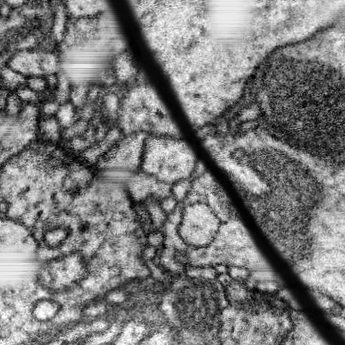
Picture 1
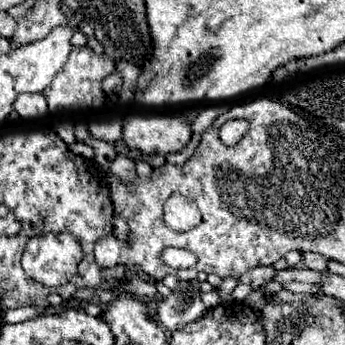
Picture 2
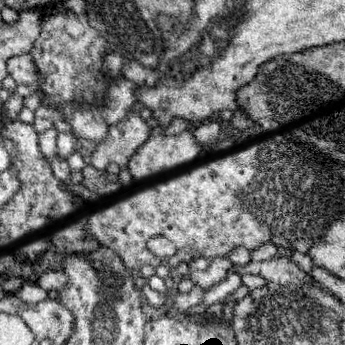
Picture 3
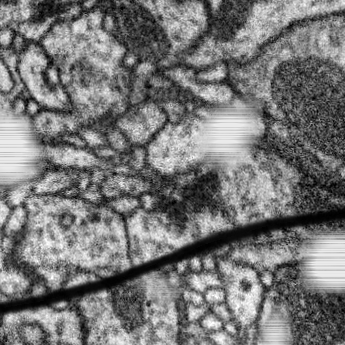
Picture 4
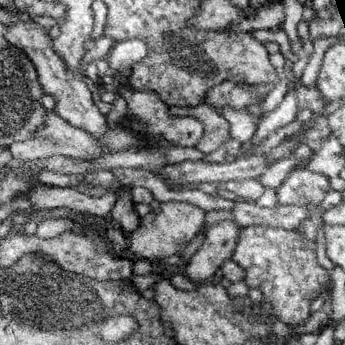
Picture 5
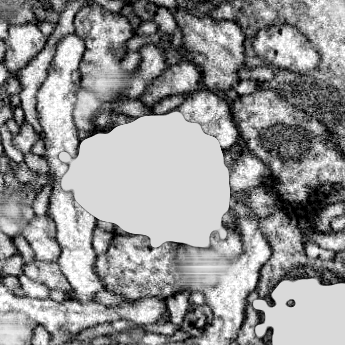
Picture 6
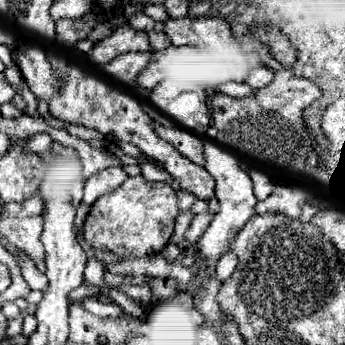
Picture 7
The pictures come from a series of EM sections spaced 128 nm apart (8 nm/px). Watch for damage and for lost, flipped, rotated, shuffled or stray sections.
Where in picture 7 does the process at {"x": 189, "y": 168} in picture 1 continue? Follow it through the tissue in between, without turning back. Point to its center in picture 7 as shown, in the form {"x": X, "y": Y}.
{"x": 179, "y": 104}

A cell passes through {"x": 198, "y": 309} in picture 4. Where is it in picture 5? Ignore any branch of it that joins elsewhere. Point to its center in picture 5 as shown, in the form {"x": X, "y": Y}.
{"x": 100, "y": 14}

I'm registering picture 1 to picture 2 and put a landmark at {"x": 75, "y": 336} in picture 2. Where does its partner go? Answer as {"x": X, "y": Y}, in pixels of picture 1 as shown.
{"x": 86, "y": 340}

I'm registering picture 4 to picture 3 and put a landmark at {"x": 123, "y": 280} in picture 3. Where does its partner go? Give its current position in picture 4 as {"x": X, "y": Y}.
{"x": 146, "y": 287}

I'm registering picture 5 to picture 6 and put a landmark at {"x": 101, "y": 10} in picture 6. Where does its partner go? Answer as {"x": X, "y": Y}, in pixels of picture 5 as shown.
{"x": 291, "y": 312}

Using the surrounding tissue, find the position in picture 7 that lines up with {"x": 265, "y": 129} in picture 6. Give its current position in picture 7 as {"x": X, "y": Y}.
{"x": 237, "y": 121}

